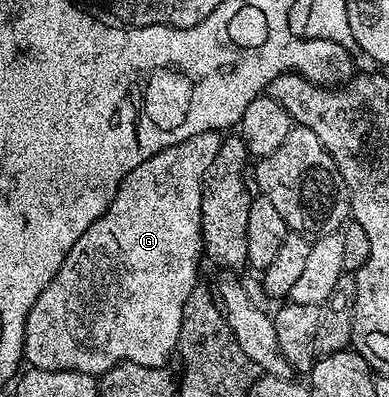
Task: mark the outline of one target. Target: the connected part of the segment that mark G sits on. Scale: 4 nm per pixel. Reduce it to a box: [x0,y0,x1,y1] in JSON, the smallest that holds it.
[24,132,221,377]

